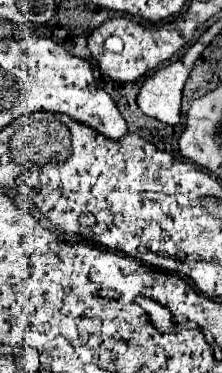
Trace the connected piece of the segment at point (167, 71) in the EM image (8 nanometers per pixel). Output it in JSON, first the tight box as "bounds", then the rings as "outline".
{"bounds":[137,60,189,124],"outline":[[[181,60],[159,68],[141,84],[137,106],[155,120],[161,120],[165,124],[177,124],[181,120],[183,84],[189,72]]]}

